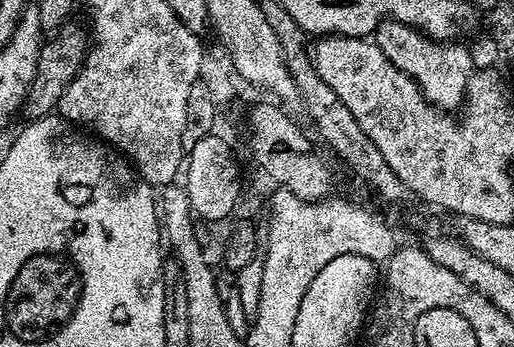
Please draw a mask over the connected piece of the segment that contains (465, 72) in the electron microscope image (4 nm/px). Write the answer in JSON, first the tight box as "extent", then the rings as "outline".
{"extent":[374,19,474,111],"outline":[[[391,19],[381,20],[374,40],[386,59],[390,59],[394,67],[398,67],[398,71],[414,79],[414,83],[431,105],[441,111],[456,111],[463,106],[464,92],[474,72],[471,51],[467,44],[434,41],[431,37],[424,36],[416,26]]]}

